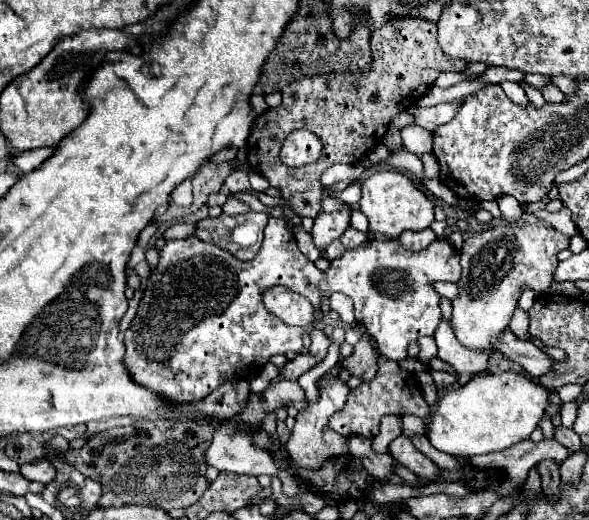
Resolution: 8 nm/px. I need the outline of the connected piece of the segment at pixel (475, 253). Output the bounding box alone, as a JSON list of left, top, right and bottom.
[452,223,570,353]

